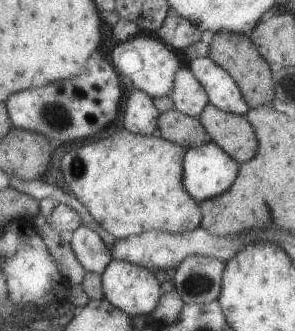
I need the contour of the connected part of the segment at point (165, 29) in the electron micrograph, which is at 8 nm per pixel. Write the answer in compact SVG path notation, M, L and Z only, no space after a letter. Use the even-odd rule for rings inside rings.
M166 16L163 24L157 29L157 35L171 48L183 52L196 41L200 41L202 32L193 23L180 17Z

